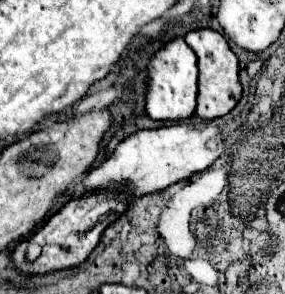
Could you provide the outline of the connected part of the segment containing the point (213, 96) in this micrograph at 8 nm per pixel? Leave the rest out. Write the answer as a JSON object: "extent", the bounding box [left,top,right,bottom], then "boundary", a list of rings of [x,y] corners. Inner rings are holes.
{"extent":[184,30,242,120],"boundary":[[[192,30],[184,36],[186,44],[194,50],[198,58],[198,106],[194,116],[202,120],[214,120],[220,116],[226,116],[240,100],[242,86],[238,80],[238,58],[230,50],[226,38],[220,32],[214,30]]]}

